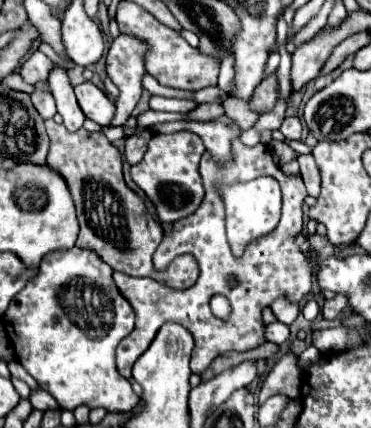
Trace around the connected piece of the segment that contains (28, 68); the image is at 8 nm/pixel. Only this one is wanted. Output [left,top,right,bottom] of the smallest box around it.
[20,52,54,84]

